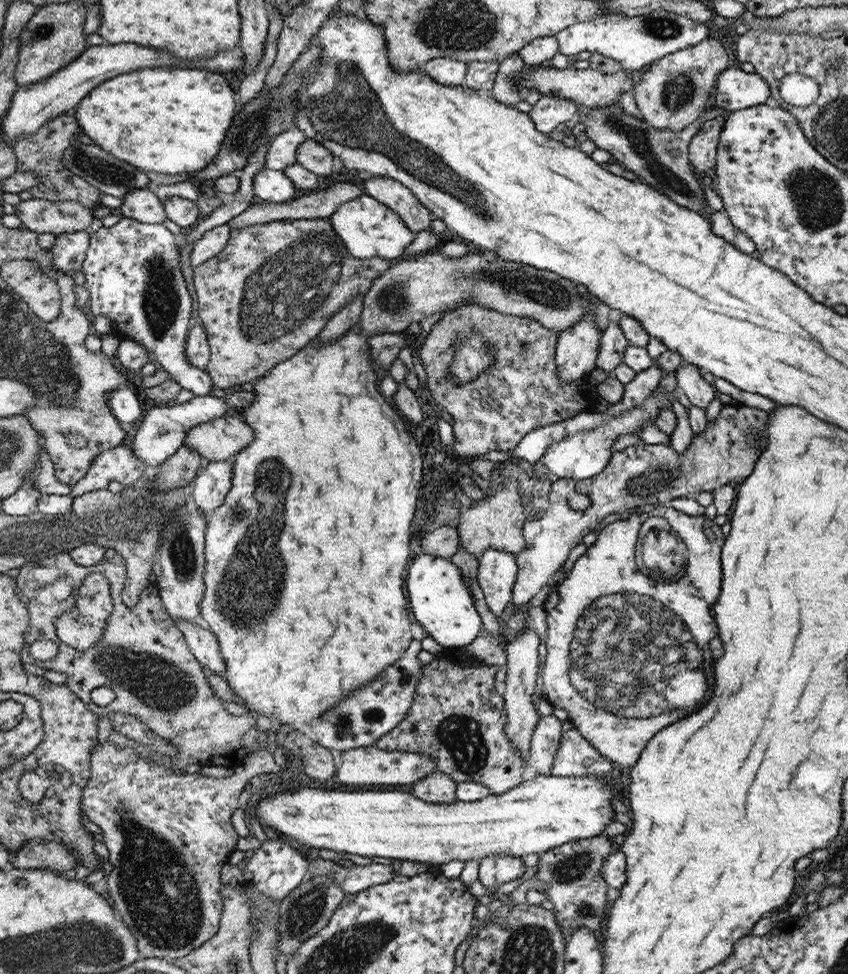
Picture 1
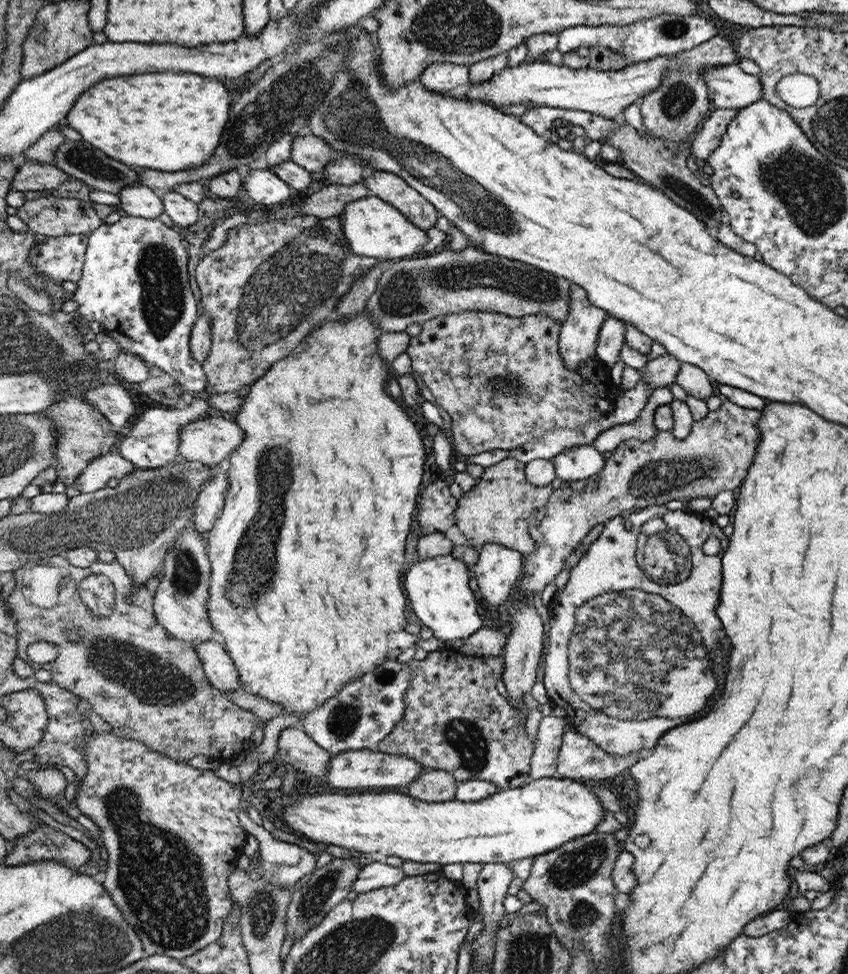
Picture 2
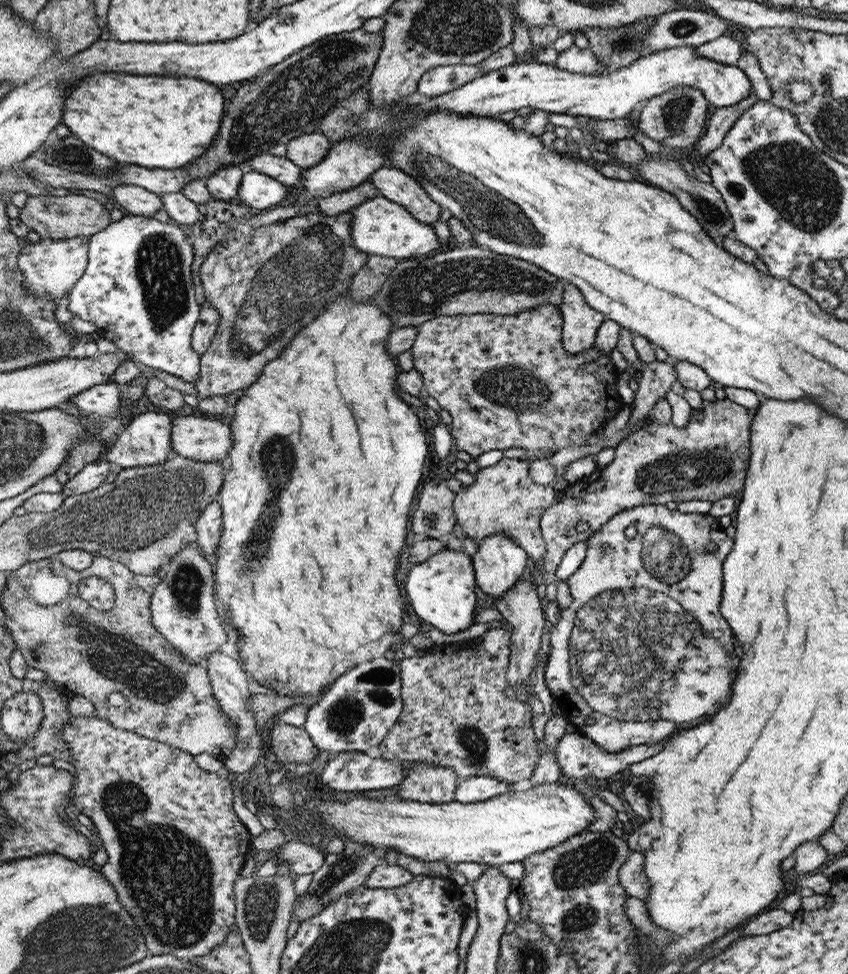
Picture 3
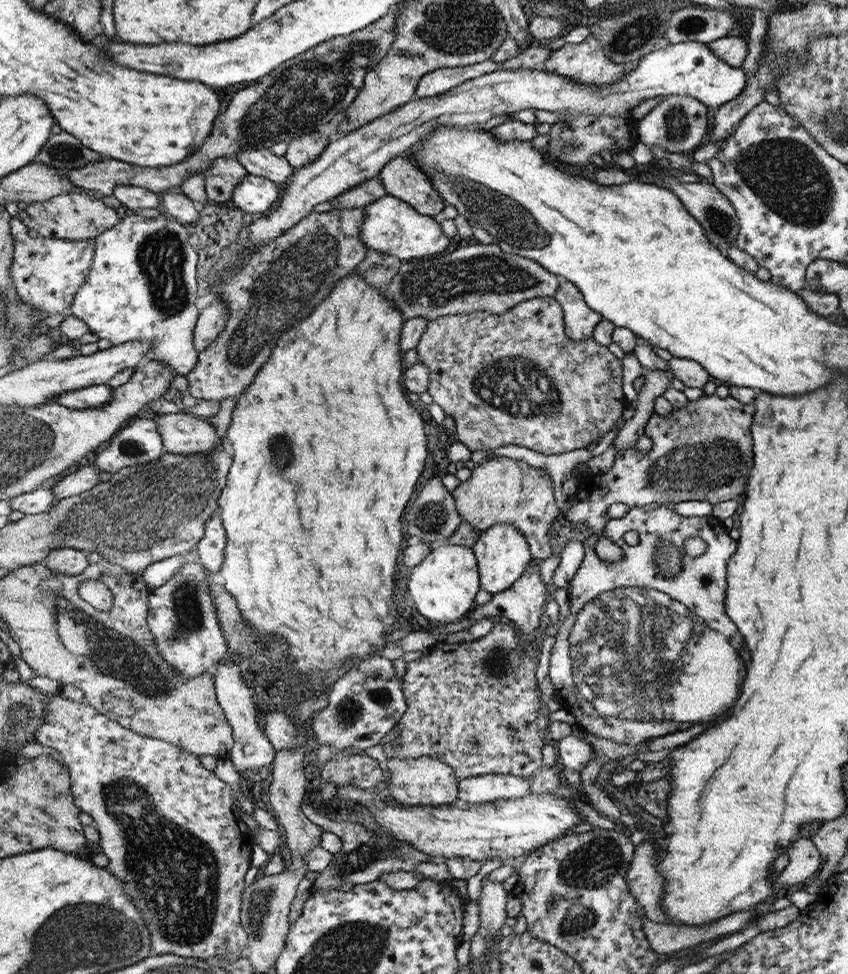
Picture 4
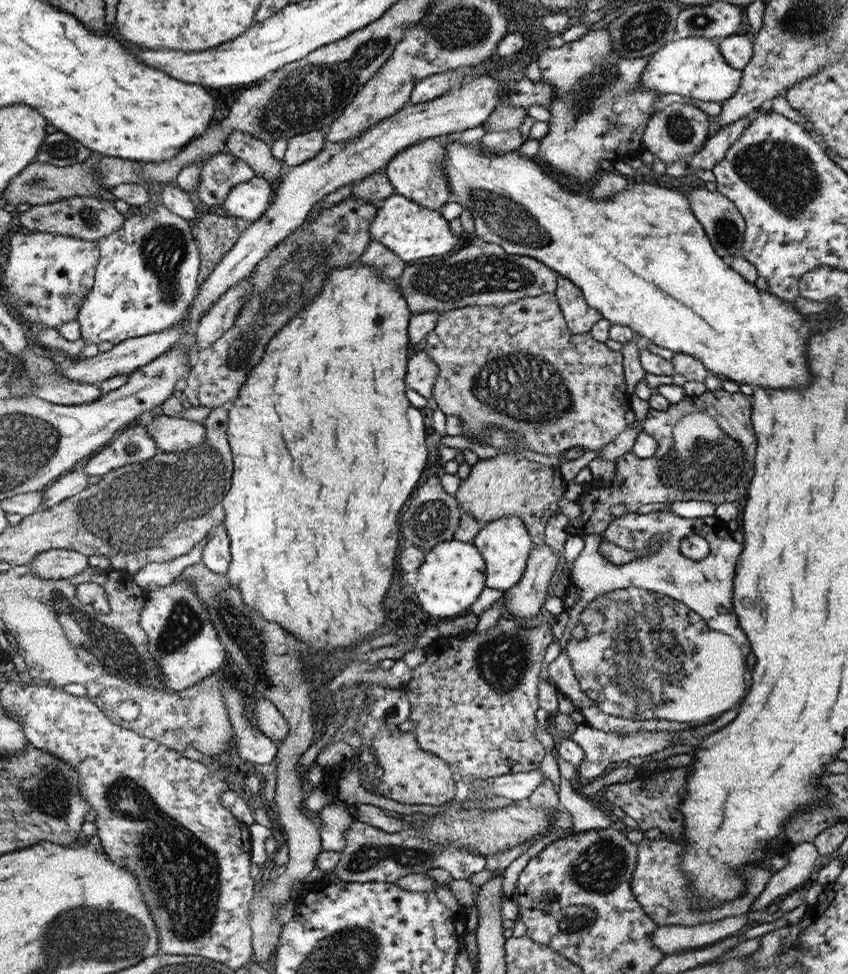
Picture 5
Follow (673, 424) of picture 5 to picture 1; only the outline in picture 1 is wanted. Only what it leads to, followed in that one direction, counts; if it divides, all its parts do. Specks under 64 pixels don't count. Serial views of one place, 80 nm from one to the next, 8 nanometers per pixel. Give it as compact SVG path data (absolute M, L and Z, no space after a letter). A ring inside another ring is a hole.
M730 402L727 405L723 405L722 410L719 412L719 415L716 417L716 420L713 420L708 422L706 425L706 428L701 433L693 433L692 442L688 445L688 448L685 448L681 453L677 453L671 446L670 443L664 443L664 444L639 444L639 445L632 445L628 446L620 451L616 451L612 456L610 462L608 462L606 466L606 470L602 471L599 475L593 476L592 478L585 478L584 480L572 480L572 492L579 492L580 494L587 494L589 498L591 499L590 506L587 509L584 509L583 511L575 511L570 505L569 505L569 495L568 494L562 494L560 492L560 480L557 480L552 483L551 491L548 495L549 500L549 506L546 508L546 510L541 511L541 514L532 514L529 518L527 518L526 522L522 524L522 533L524 534L524 540L526 540L526 550L523 550L522 552L518 552L516 554L516 564L519 564L519 573L518 576L516 576L515 580L515 588L514 592L512 592L512 601L513 604L511 604L512 607L516 607L517 610L514 612L514 615L508 619L508 622L506 622L504 619L502 619L502 627L503 631L502 634L504 638L506 638L506 641L509 641L510 639L513 639L514 637L517 637L517 634L520 631L523 631L524 629L527 629L530 626L530 622L528 622L528 610L525 607L526 604L528 604L530 601L530 598L534 598L534 596L538 595L539 592L543 592L544 589L546 589L551 583L554 583L557 577L559 576L561 570L563 569L563 565L565 564L566 560L568 560L568 556L570 556L570 551L573 548L576 548L579 544L583 543L584 536L587 535L587 533L590 533L594 531L597 528L597 524L600 523L604 518L608 518L608 516L612 516L612 514L620 514L624 512L625 510L629 510L630 508L634 508L635 506L644 506L644 504L653 504L657 507L662 507L666 504L668 504L671 500L674 500L674 498L691 498L694 499L697 492L712 492L716 490L717 488L720 488L721 486L724 486L725 484L731 484L732 486L738 486L740 483L743 482L743 480L750 476L750 473L753 471L753 468L755 467L756 461L758 460L758 457L761 455L761 448L759 440L757 439L757 434L761 432L761 430L766 430L767 422L769 421L769 414L761 409L753 408L753 407L747 407L743 404L738 404L735 402Z

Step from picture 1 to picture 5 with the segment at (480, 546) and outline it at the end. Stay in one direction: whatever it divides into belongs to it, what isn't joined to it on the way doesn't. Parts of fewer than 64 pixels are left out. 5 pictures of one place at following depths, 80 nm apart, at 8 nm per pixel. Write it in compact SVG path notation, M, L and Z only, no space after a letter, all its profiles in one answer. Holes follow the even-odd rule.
M500 453L488 459L480 459L472 465L470 474L461 482L455 495L463 509L482 525L506 515L519 516L525 522L528 532L531 533L532 544L540 546L545 543L546 522L559 513L558 502L564 498L566 487L567 482L562 479L560 470L556 470L555 467L530 461L518 453Z

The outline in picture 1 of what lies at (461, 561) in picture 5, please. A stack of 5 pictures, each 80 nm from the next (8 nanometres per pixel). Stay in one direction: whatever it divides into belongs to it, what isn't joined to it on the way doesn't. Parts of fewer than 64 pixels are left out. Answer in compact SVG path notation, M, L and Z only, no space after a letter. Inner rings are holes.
M422 554L408 568L407 598L417 622L445 649L468 646L483 629L483 622L474 608L470 588L464 584L456 564L443 557Z

